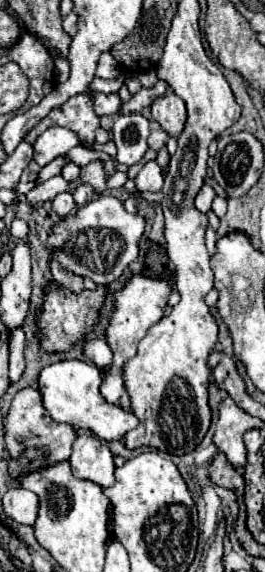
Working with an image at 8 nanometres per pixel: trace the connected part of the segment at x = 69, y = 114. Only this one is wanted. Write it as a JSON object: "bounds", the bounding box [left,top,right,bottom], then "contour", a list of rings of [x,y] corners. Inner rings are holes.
{"bounds":[24,93,100,147],"contour":[[[82,93],[78,97],[70,97],[70,101],[66,101],[66,105],[52,109],[50,115],[44,117],[24,137],[24,141],[34,145],[36,137],[42,135],[50,127],[66,127],[78,135],[82,145],[92,147],[94,145],[94,131],[100,127],[100,117],[94,113],[94,109],[90,105],[90,97],[86,93]]]}

